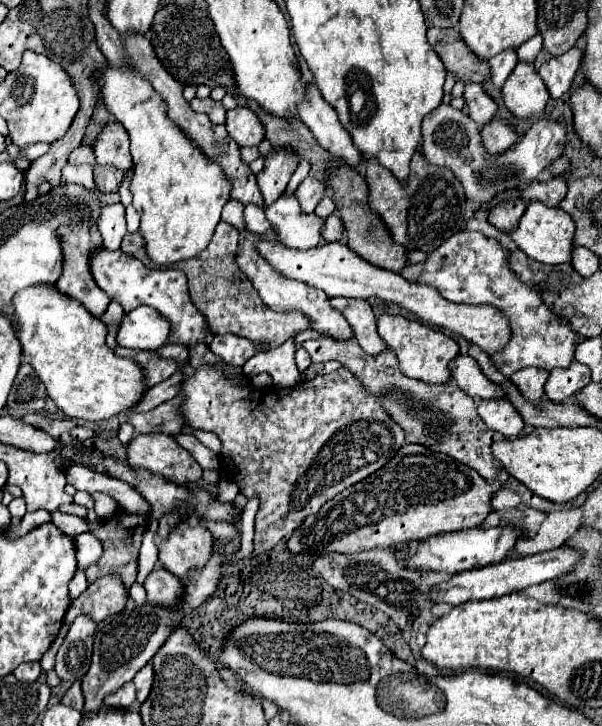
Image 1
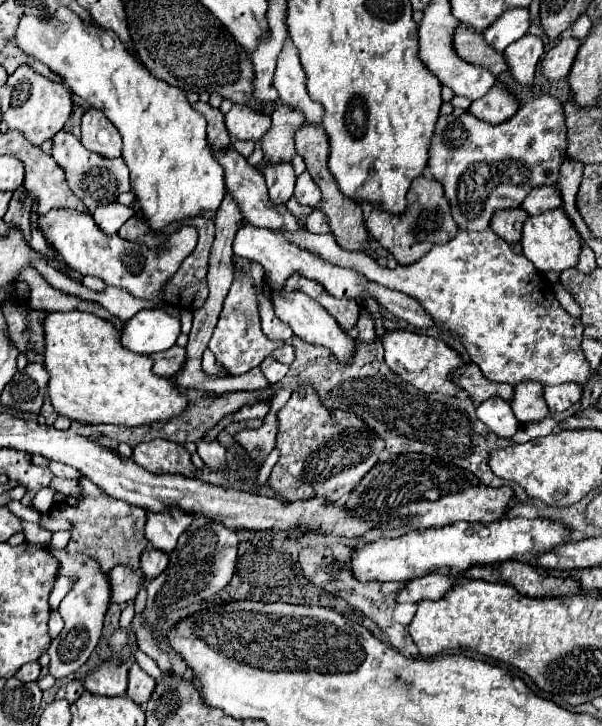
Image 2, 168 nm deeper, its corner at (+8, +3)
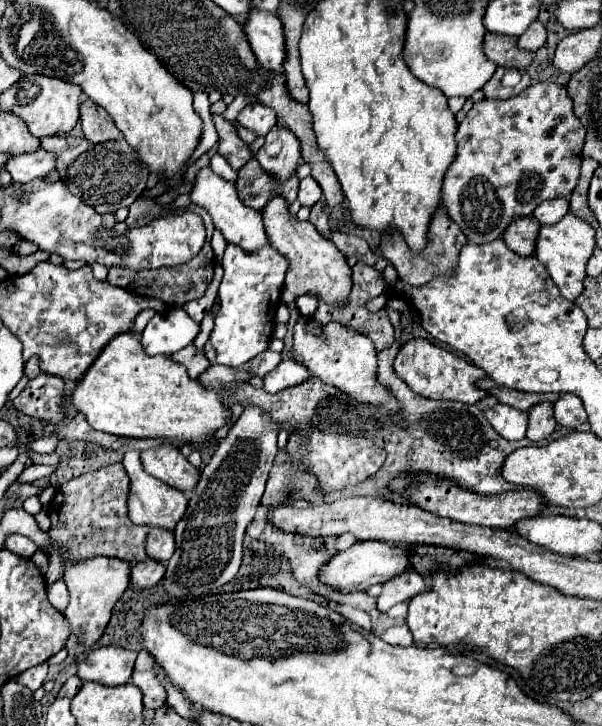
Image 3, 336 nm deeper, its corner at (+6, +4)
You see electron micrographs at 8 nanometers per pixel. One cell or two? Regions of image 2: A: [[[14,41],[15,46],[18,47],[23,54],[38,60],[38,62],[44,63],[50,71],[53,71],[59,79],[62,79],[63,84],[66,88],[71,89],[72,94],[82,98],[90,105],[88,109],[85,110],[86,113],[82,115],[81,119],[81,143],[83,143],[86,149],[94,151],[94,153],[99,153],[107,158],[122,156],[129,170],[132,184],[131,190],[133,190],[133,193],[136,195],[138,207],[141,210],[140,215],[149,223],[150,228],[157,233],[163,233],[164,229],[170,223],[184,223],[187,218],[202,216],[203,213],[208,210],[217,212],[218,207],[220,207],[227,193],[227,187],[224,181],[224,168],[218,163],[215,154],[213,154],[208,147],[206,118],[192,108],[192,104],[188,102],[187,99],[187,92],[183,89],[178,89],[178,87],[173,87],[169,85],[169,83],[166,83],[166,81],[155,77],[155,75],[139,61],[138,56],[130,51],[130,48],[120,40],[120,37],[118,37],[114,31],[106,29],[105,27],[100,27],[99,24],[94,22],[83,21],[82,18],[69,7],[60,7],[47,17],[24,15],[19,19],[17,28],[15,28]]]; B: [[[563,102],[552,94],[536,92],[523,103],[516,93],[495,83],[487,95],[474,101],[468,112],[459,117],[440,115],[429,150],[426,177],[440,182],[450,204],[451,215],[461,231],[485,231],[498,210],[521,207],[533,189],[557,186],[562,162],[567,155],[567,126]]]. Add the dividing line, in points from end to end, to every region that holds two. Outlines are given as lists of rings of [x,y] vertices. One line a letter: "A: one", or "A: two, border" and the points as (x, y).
A: two, border (90, 106), (97, 107), (119, 133), (122, 139), (121, 155)
B: two, border (522, 103), (511, 116), (496, 124), (476, 117), (469, 110)

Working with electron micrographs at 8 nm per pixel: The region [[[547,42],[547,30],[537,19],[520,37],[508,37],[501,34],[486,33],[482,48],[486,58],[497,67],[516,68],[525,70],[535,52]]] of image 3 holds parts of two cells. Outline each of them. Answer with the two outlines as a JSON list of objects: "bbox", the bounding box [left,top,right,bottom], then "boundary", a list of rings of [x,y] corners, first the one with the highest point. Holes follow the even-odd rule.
[{"bbox":[517,19,547,53],"boundary":[[[538,19],[532,22],[524,34],[517,37],[518,48],[533,53],[540,50],[545,42],[547,42],[547,30]]]},{"bbox":[482,33,535,70],"boundary":[[[486,33],[482,48],[486,58],[494,62],[497,67],[525,70],[532,59],[535,59],[535,53],[518,48],[517,37]]]}]

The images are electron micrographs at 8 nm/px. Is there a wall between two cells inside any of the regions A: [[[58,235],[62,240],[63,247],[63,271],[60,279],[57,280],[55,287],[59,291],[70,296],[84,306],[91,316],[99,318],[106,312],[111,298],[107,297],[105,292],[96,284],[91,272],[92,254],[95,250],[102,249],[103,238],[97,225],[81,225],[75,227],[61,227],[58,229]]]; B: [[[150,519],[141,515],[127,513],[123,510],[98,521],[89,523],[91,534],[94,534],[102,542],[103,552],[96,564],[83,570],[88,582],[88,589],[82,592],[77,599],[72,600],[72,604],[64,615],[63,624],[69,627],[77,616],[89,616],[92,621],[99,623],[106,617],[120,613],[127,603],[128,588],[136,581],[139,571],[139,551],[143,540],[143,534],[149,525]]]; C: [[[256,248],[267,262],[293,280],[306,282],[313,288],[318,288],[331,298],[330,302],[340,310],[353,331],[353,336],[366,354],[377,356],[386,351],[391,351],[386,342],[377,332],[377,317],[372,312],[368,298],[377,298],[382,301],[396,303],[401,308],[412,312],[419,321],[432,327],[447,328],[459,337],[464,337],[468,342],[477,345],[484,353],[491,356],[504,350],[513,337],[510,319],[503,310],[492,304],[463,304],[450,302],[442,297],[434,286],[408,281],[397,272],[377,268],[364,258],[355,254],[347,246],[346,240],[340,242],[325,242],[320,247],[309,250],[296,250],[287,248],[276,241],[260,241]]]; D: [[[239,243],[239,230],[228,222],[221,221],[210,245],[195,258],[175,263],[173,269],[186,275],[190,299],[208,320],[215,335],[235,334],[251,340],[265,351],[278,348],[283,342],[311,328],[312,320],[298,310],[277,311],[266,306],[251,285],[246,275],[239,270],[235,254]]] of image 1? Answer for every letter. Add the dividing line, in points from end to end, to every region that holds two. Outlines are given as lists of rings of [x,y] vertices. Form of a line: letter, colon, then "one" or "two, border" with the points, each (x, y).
A: one
B: two, border (89, 584), (98, 577), (114, 574), (127, 589)
C: two, border (331, 299), (343, 296), (366, 300)
D: one

